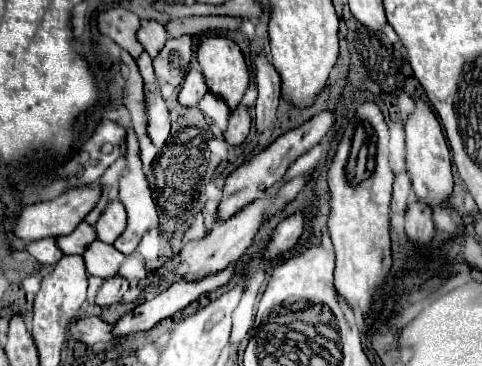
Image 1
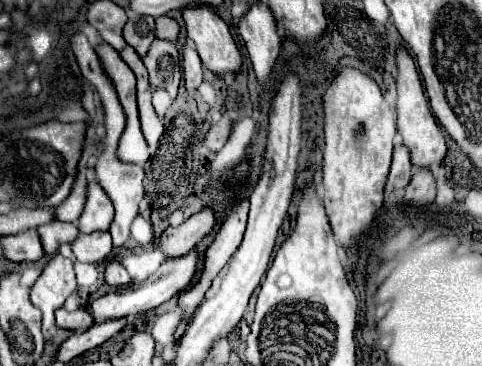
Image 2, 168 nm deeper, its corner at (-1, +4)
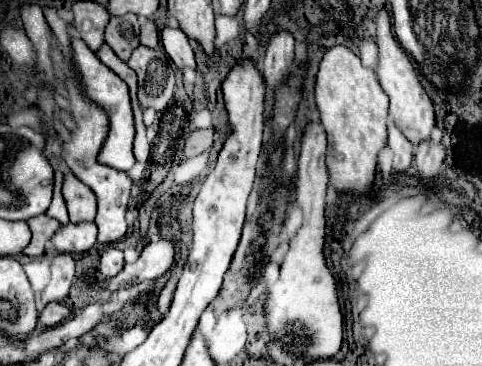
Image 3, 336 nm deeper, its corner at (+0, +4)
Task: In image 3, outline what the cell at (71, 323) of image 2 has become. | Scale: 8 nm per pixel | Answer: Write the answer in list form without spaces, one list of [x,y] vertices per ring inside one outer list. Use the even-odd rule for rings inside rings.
[[[47,303],[41,311],[39,311],[39,321],[47,327],[55,327],[59,325],[65,317],[69,317],[69,307],[61,305],[61,303]]]

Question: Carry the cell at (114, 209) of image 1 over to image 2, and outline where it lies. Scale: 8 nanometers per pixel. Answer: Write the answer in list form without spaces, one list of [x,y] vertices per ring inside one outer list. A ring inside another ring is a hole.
[[[88,179],[88,203],[84,207],[84,215],[80,217],[80,231],[94,233],[94,231],[108,231],[114,219],[114,205],[106,191],[102,191],[96,179]]]

